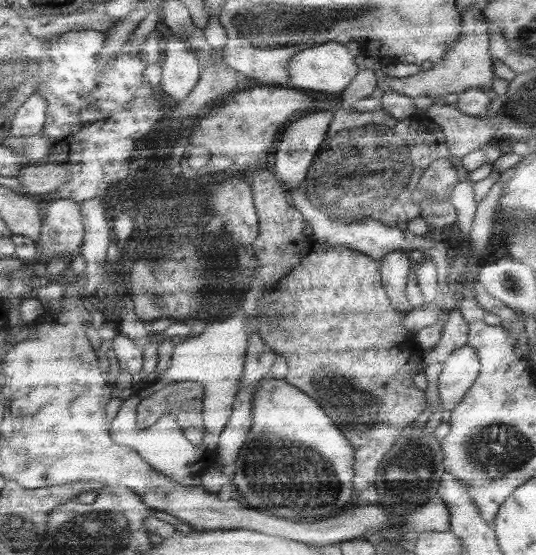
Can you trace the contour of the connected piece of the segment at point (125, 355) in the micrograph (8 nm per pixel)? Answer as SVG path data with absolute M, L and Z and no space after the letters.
M118 334L114 338L112 346L114 346L114 354L118 358L118 368L116 370L128 372L134 378L138 378L142 374L142 370L144 370L144 364L146 364L146 356L144 356L142 344L132 340L132 338L128 338L128 336Z

